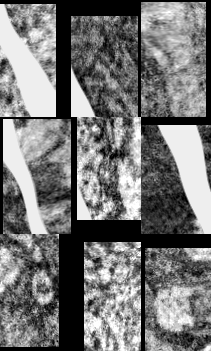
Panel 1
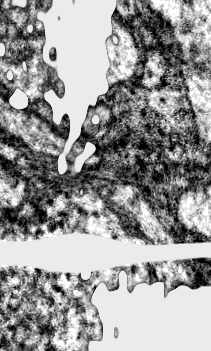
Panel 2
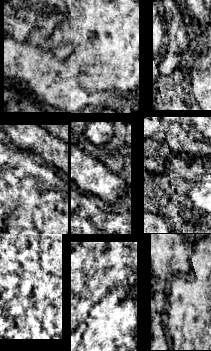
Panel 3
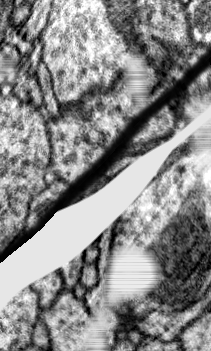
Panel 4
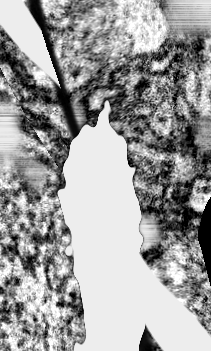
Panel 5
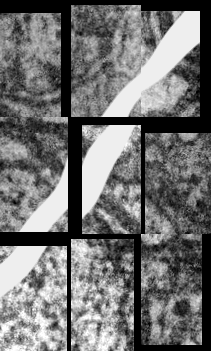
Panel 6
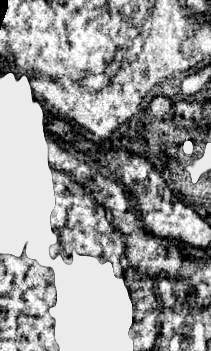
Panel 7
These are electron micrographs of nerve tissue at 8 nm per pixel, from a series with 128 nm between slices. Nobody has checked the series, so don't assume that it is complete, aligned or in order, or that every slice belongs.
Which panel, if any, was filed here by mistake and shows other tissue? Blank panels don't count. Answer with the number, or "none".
4

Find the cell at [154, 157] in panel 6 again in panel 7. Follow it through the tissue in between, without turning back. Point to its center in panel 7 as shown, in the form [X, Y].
[163, 108]

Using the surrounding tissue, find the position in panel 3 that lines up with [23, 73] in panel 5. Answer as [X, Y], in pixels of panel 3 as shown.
[39, 99]

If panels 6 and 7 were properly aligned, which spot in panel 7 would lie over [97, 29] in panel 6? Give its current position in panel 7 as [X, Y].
[112, 9]

